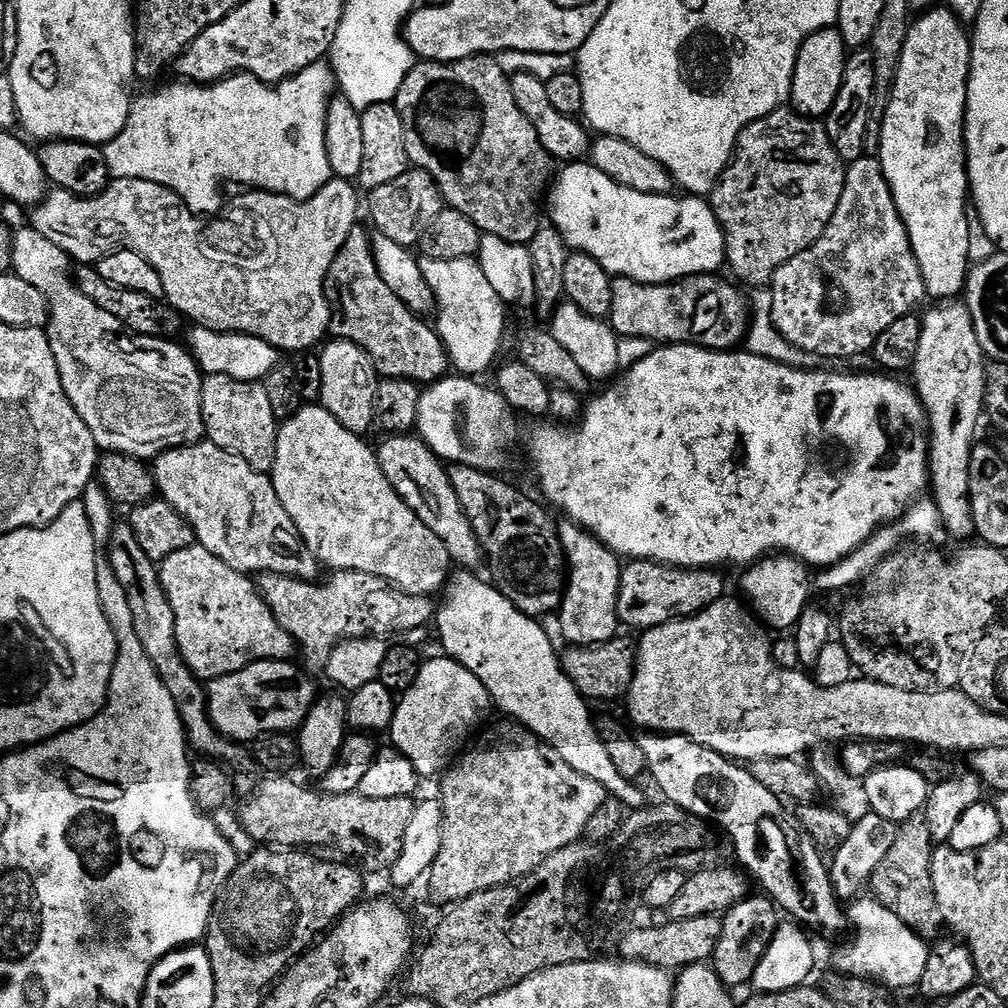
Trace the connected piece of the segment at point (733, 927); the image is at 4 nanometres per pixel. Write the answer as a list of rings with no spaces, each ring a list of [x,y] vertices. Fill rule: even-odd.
[[[749,895],[738,901],[733,908],[723,913],[722,938],[718,938],[718,946],[712,955],[710,964],[715,968],[718,978],[729,990],[736,990],[739,984],[747,985],[768,943],[772,941],[778,927],[778,909],[767,895]]]

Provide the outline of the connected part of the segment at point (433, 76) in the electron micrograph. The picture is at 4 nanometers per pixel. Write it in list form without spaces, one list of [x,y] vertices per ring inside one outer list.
[[[485,54],[448,64],[417,63],[406,74],[394,103],[402,118],[408,159],[434,178],[443,203],[458,210],[458,214],[466,214],[483,235],[527,246],[542,227],[540,208],[542,212],[542,197],[554,180],[554,161],[546,146],[542,146],[538,130],[530,126],[530,118],[518,110],[518,102],[514,102],[510,91],[510,77],[496,59]]]

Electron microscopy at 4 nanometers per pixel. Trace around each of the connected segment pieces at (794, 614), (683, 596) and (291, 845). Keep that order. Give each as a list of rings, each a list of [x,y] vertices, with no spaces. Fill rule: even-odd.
[[[769,554],[764,559],[757,560],[755,564],[747,565],[743,572],[744,577],[740,580],[740,588],[744,591],[743,599],[747,607],[769,629],[795,629],[796,623],[800,621],[805,608],[810,604],[807,588],[809,565],[803,560],[797,560],[795,556]]]
[[[654,560],[625,563],[620,570],[616,616],[625,629],[639,630],[657,628],[683,616],[694,616],[725,595],[720,574],[711,568],[674,568],[671,564],[657,564]]]
[[[268,774],[260,788],[256,788],[244,800],[240,808],[240,824],[244,832],[260,846],[275,846],[280,850],[316,850],[312,848],[337,848],[348,856],[369,860],[378,867],[387,869],[404,849],[404,831],[414,814],[417,801],[412,796],[398,798],[366,798],[359,790],[336,792],[333,796],[319,796],[312,788],[303,788],[288,774]]]

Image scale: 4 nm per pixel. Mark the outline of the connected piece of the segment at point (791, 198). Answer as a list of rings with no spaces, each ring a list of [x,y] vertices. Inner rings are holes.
[[[791,107],[776,108],[766,114],[766,118],[755,120],[742,130],[731,164],[710,193],[712,212],[724,231],[727,267],[732,267],[733,274],[737,276],[735,279],[741,285],[771,285],[772,275],[783,264],[822,238],[834,210],[838,210],[845,171],[845,161],[834,150],[827,127],[819,119],[801,116]]]

